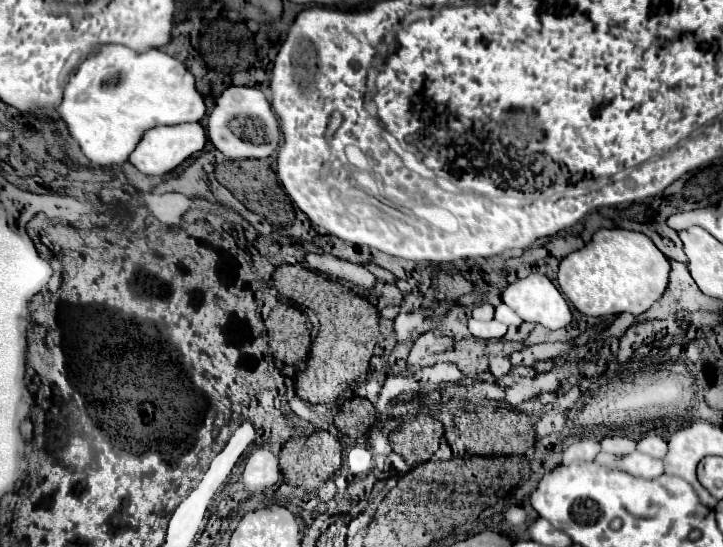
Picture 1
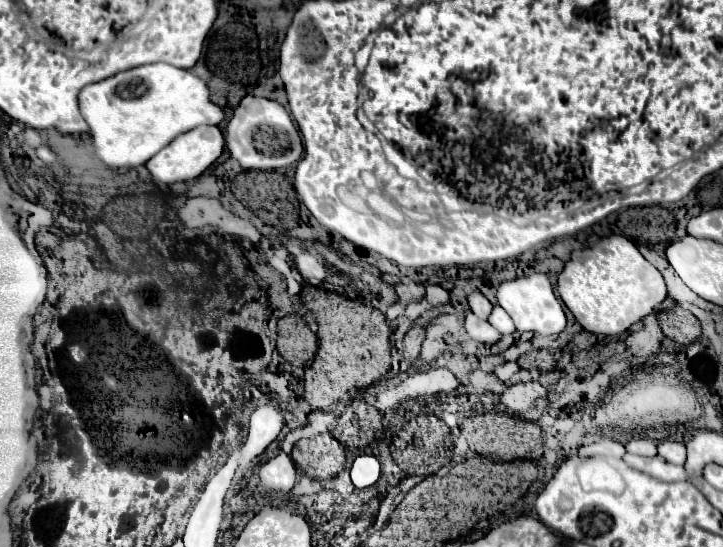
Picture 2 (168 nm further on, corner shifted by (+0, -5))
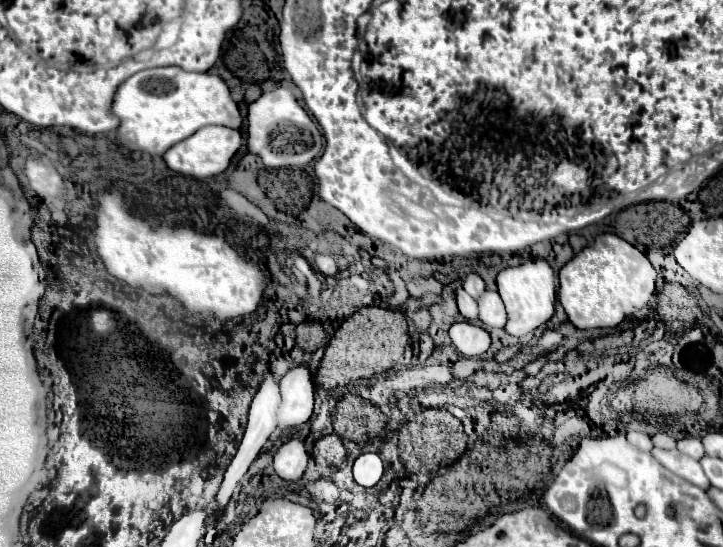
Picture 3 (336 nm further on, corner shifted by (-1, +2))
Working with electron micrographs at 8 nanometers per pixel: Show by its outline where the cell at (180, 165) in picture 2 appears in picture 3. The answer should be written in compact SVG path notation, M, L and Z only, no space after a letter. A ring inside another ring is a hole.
M208 125L208 127L198 129L188 139L172 145L168 149L168 153L164 153L164 161L166 161L168 169L172 169L176 173L190 175L194 179L206 179L206 177L214 177L214 175L220 175L222 171L226 171L226 167L230 165L230 159L240 149L240 145L242 145L240 131L230 129L230 127L220 127L220 125Z

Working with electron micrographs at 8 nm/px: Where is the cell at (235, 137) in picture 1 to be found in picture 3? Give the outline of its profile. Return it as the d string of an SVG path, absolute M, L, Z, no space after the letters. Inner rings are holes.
M278 87L270 93L262 93L254 103L248 105L246 127L248 127L246 147L250 153L262 159L264 167L270 167L270 169L304 167L306 163L320 157L322 153L324 137L320 133L320 127L300 107L294 95L284 87Z

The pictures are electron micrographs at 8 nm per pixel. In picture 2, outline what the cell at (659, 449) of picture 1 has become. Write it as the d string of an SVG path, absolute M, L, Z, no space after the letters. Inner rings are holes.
M661 442L659 444L659 456L673 464L685 464L687 460L687 450L683 442Z

